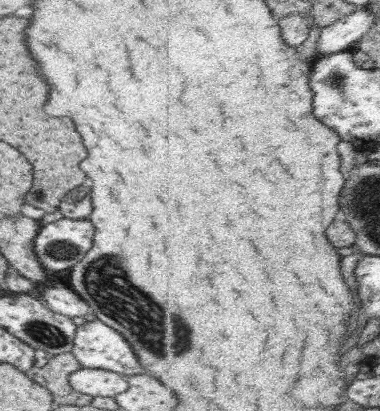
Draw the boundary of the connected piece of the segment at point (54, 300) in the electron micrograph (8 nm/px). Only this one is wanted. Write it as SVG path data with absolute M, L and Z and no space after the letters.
M53 284L43 290L41 298L46 305L57 314L64 314L69 318L87 316L89 305L73 290L63 284Z

